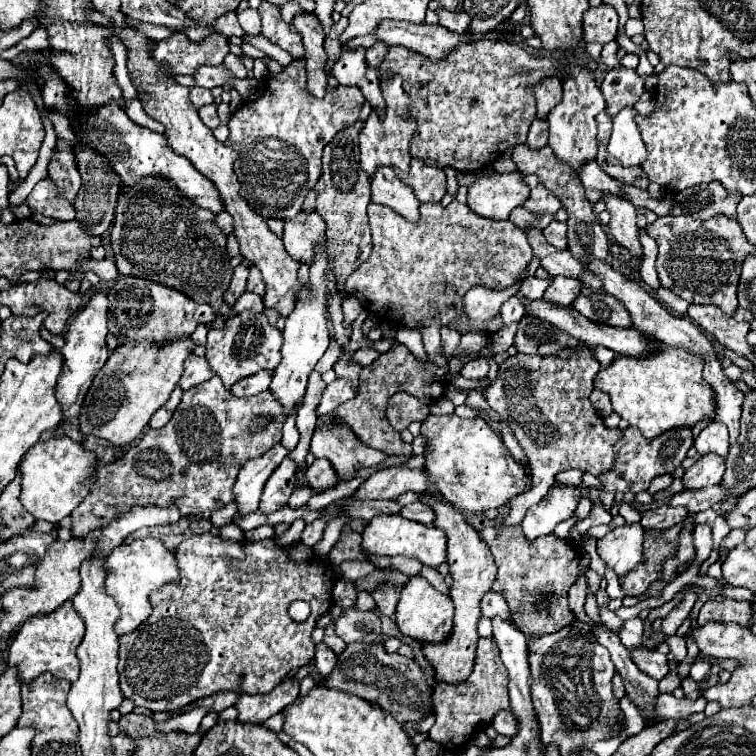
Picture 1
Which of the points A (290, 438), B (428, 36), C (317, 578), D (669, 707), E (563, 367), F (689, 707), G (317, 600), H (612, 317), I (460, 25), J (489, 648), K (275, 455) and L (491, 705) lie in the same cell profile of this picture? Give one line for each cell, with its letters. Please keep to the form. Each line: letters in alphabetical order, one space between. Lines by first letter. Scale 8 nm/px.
A
B
C G
D F
E
H
I
J L
K

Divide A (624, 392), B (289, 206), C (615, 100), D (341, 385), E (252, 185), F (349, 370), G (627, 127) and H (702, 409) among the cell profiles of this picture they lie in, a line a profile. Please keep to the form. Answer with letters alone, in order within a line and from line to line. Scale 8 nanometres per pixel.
A H
B E
C
D
F
G

